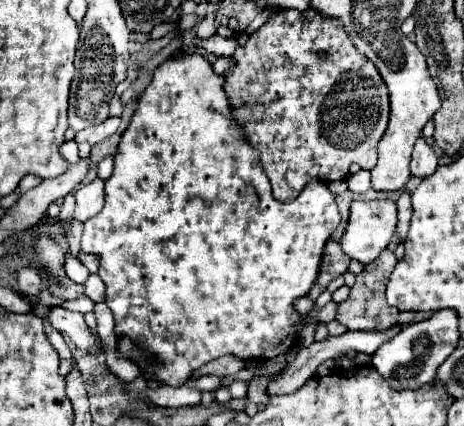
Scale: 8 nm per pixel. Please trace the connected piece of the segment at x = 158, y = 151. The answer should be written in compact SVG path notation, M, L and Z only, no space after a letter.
M182 53L180 57L164 61L154 71L150 85L138 99L138 109L134 111L128 129L122 133L118 153L114 155L114 173L104 187L104 209L84 223L82 233L82 251L100 257L98 275L106 283L106 305L114 313L116 335L128 335L146 353L154 355L158 363L146 363L144 359L136 359L136 363L146 371L146 377L154 377L158 383L168 383L172 387L180 387L192 371L222 355L232 353L242 359L272 359L280 353L286 353L294 343L298 343L294 325L300 315L294 311L292 303L296 297L304 297L314 285L324 243L340 223L334 195L324 181L310 181L310 185L306 185L298 199L290 203L278 203L272 197L270 181L262 171L258 153L254 153L254 147L246 141L246 129L242 129L242 125L234 117L234 107L226 97L224 83L226 77L218 75L212 69L212 63L200 53Z

